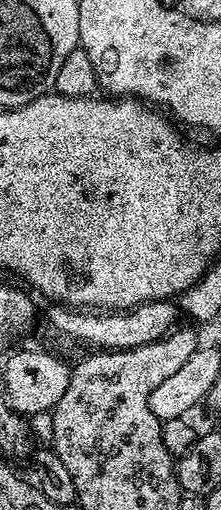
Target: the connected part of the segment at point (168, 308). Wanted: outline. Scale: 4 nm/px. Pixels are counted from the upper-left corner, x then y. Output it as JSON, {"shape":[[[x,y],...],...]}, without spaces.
{"shape":[[[154,299],[148,303],[139,303],[136,307],[128,307],[126,311],[110,309],[76,309],[55,305],[50,308],[47,319],[55,331],[76,339],[79,343],[88,343],[91,349],[106,351],[124,351],[141,345],[149,345],[158,339],[170,335],[180,326],[181,307],[171,299]]]}

